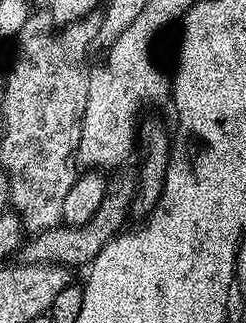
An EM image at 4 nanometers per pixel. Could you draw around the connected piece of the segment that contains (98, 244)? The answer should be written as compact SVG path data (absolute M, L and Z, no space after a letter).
M133 174L130 175L114 175L109 176L106 184L106 192L104 193L104 201L100 201L100 209L96 209L96 213L84 225L72 227L69 225L59 225L53 227L51 231L37 232L33 237L25 240L24 246L21 248L21 258L27 263L59 263L61 267L69 267L77 269L81 265L89 265L93 259L98 256L104 249L104 245L108 245L108 241L114 238L119 231L127 226L128 216L130 213L130 202L134 199L134 188L136 179Z

